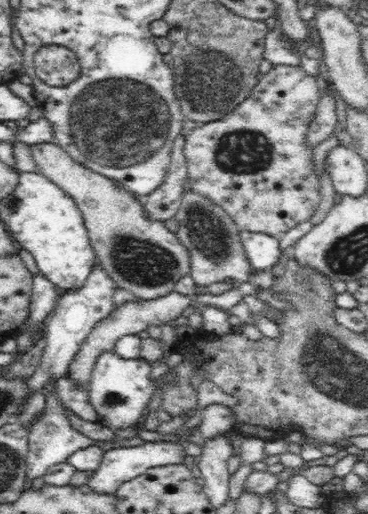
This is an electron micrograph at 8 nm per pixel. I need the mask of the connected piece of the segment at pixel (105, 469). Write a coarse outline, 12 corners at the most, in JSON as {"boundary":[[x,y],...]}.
{"boundary":[[183,440],[112,448],[87,484],[113,495],[151,467],[179,465]]}

